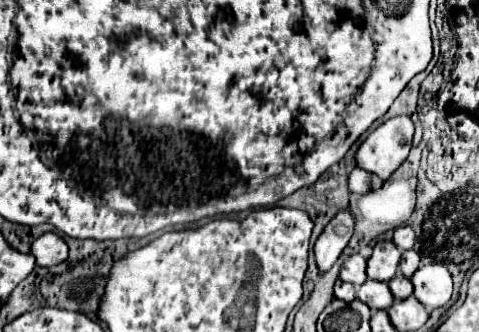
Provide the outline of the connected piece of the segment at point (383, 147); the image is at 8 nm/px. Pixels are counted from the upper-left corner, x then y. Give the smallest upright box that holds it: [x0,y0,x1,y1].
[355,115,413,179]

